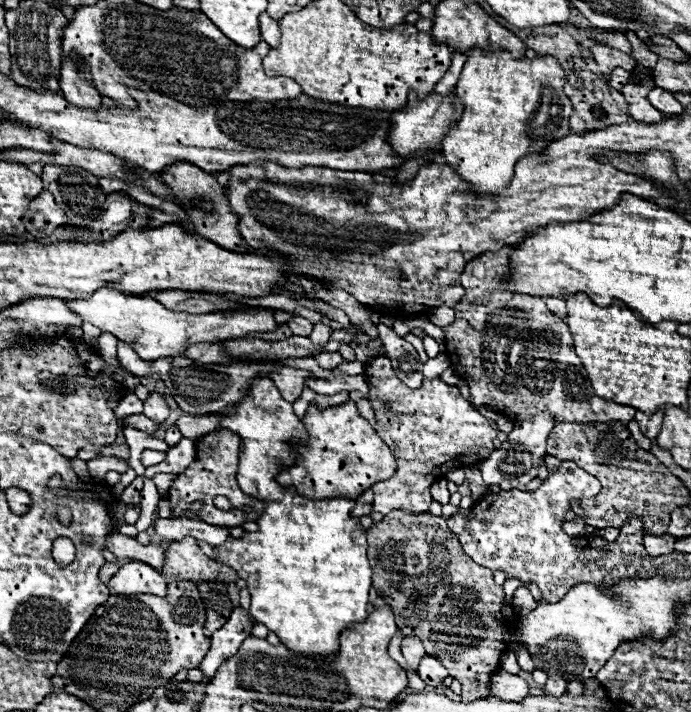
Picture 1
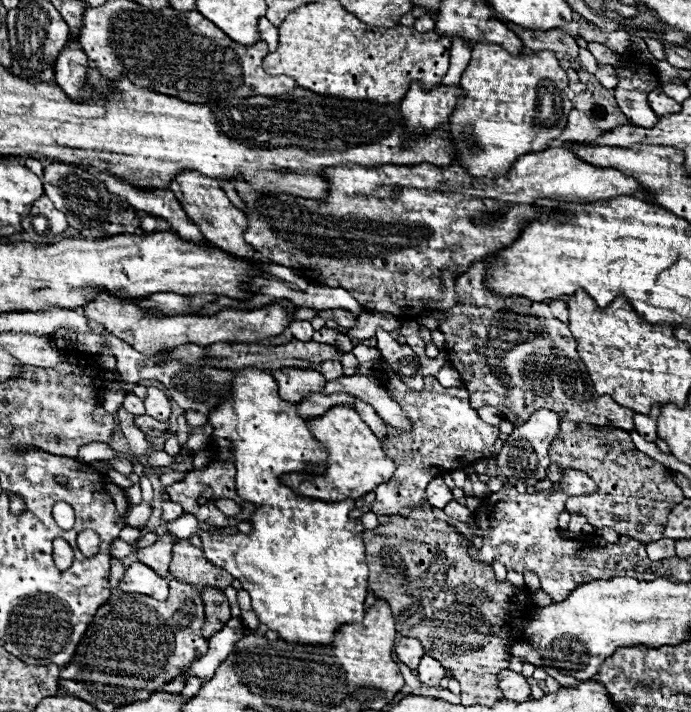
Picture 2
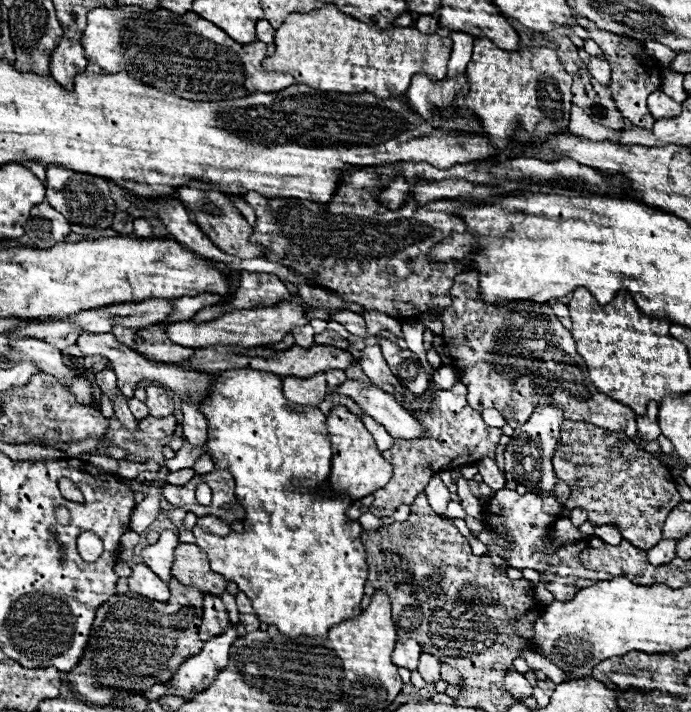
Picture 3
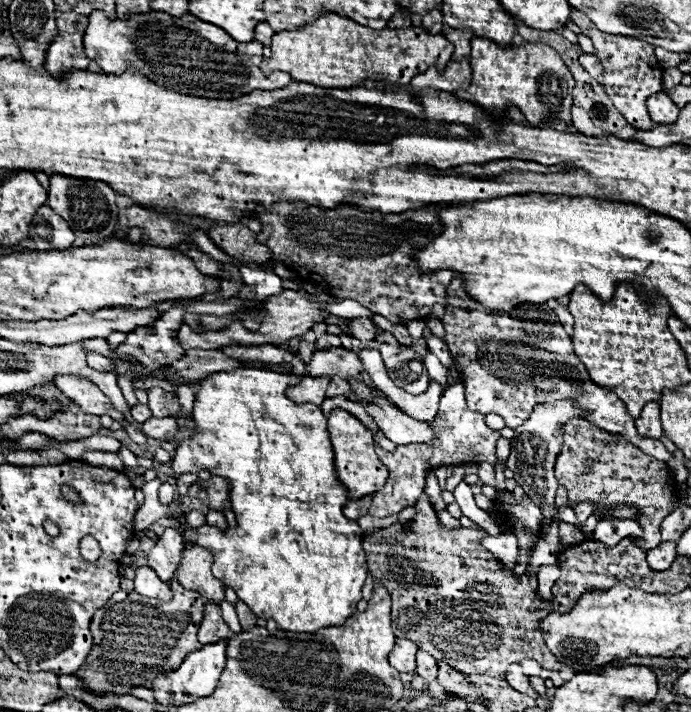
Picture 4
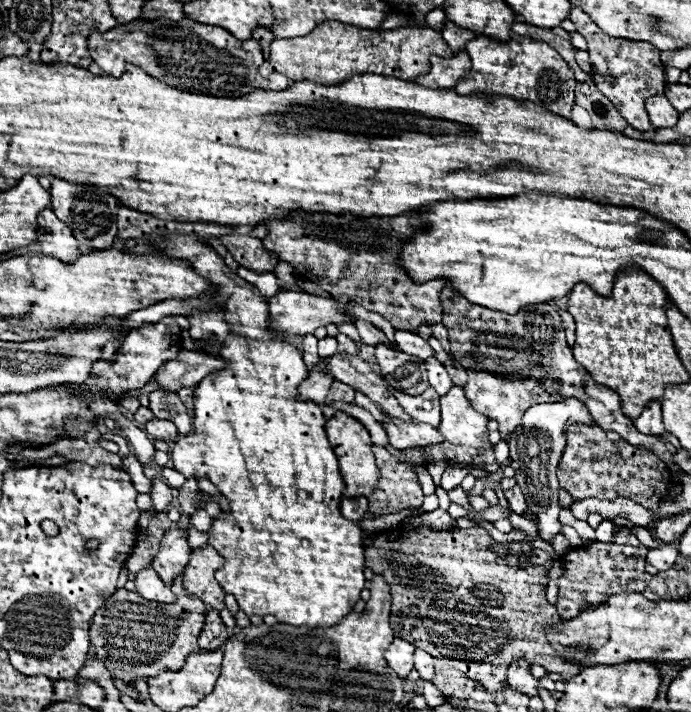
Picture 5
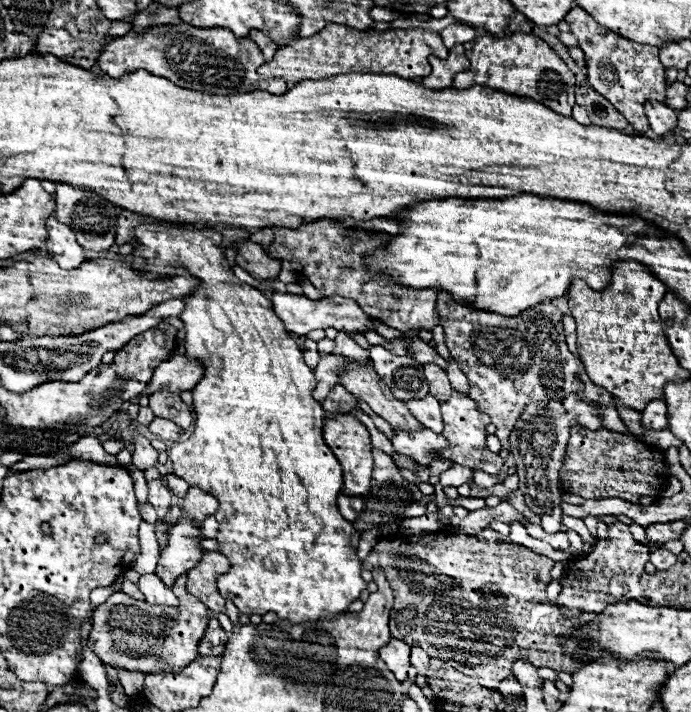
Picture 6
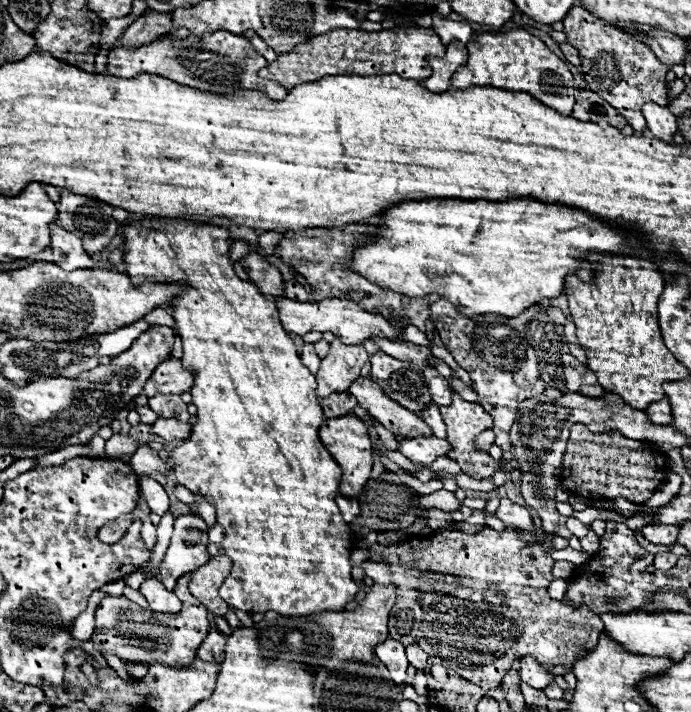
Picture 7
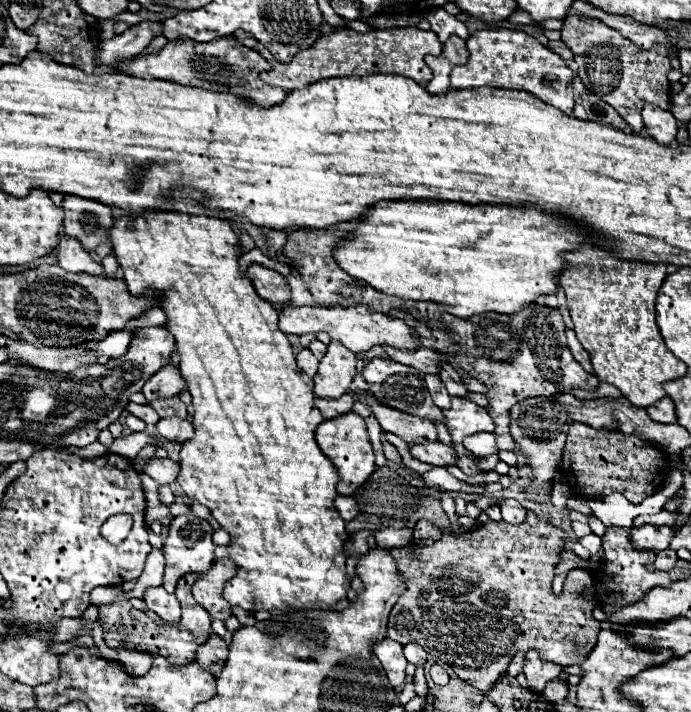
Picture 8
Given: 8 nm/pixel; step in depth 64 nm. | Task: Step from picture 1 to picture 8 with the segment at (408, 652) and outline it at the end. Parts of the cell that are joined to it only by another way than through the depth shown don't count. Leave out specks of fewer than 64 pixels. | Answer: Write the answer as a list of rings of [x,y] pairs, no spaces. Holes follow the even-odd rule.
[[[384,638],[382,642],[374,644],[374,654],[378,656],[378,660],[382,662],[388,678],[390,678],[390,686],[402,686],[404,678],[406,678],[406,660],[402,654],[402,644],[396,644],[394,640]]]

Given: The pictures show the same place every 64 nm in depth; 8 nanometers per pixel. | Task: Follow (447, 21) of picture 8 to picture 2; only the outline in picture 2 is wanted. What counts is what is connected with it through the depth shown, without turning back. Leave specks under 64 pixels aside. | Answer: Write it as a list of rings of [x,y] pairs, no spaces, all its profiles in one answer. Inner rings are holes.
[[[454,38],[454,40],[452,40],[450,68],[448,68],[448,74],[442,78],[440,84],[452,86],[452,84],[458,84],[458,82],[460,82],[460,76],[462,76],[464,68],[466,68],[468,62],[470,62],[470,50],[472,50],[472,44],[464,42],[462,38]]]

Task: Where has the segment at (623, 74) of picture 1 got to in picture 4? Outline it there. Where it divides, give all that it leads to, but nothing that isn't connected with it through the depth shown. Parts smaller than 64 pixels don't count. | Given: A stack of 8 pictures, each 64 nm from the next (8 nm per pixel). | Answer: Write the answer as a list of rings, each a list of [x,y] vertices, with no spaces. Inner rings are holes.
[[[580,54],[580,64],[582,64],[596,80],[600,80],[600,76],[604,74],[604,68],[600,66],[600,62],[596,60],[594,54]]]

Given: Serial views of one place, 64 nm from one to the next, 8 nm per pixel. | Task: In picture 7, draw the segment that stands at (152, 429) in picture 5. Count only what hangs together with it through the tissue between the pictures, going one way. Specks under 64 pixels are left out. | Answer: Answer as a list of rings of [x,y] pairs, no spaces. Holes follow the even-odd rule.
[[[158,418],[154,424],[152,424],[152,432],[158,434],[160,438],[164,440],[184,440],[190,436],[190,424],[182,424],[174,418]]]

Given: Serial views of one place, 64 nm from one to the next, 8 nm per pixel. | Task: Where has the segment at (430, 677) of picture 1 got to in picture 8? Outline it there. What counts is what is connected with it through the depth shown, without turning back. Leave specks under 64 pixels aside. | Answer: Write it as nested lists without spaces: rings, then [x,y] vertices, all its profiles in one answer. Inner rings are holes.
[[[406,644],[404,646],[404,656],[414,666],[424,666],[426,664],[426,658],[428,658],[428,654],[424,652],[424,648],[418,646],[418,644]]]

